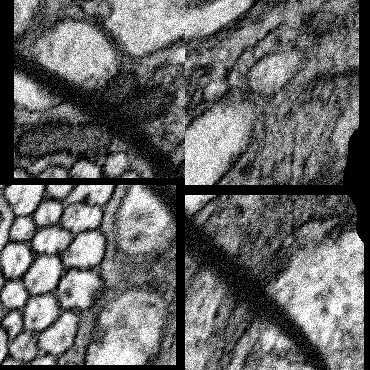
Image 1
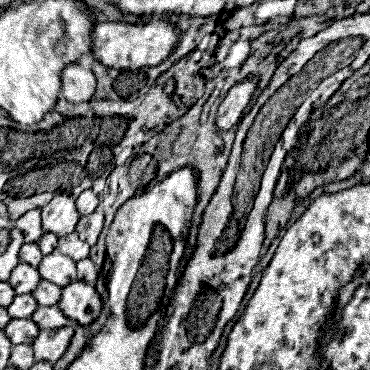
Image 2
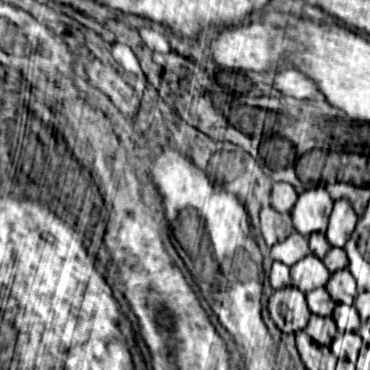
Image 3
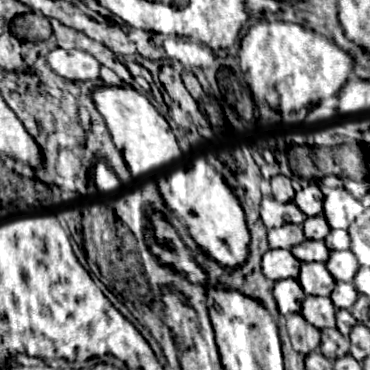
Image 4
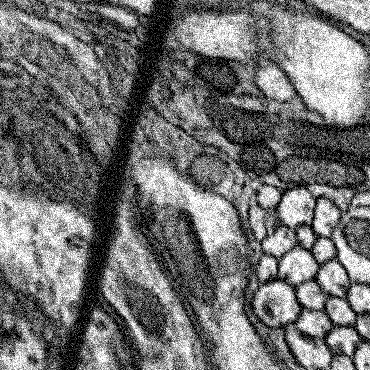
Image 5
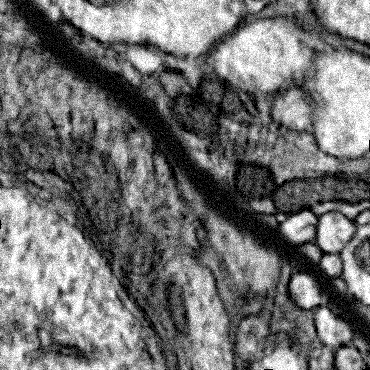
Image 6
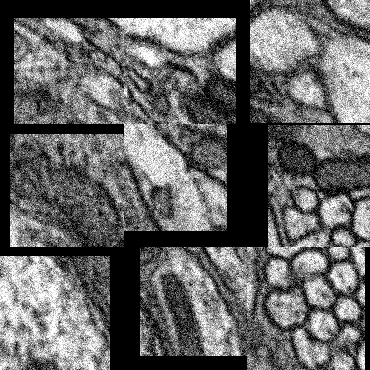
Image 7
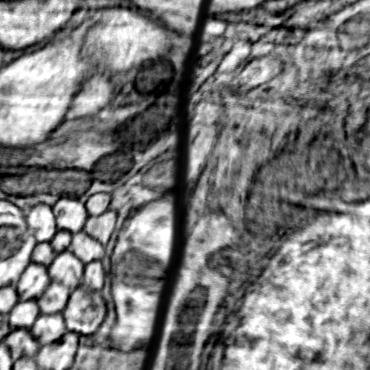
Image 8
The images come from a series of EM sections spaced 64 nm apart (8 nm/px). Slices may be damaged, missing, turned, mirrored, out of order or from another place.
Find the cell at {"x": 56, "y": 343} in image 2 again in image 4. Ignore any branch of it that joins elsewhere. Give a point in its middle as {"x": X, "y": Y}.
{"x": 306, "y": 340}

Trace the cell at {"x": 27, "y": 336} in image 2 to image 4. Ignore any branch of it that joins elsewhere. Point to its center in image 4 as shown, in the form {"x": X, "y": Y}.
{"x": 345, "y": 321}

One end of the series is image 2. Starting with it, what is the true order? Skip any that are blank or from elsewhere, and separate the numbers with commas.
2, 5, 3, 8, 7, 6, 1, 4

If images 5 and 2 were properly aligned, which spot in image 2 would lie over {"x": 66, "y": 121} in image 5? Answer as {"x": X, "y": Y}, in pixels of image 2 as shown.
{"x": 321, "y": 114}

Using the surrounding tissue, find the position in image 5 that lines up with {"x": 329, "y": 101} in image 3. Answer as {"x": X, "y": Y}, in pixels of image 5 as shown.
{"x": 307, "y": 106}

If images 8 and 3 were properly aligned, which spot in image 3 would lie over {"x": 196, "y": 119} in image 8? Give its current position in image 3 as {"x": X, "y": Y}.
{"x": 162, "y": 129}

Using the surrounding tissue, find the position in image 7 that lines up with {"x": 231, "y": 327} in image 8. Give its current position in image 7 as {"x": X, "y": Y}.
{"x": 145, "y": 322}

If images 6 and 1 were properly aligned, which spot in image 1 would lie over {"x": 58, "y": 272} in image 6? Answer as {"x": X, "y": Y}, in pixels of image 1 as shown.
{"x": 304, "y": 312}

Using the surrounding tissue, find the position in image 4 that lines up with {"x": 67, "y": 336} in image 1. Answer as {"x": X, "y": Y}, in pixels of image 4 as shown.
{"x": 296, "y": 338}

